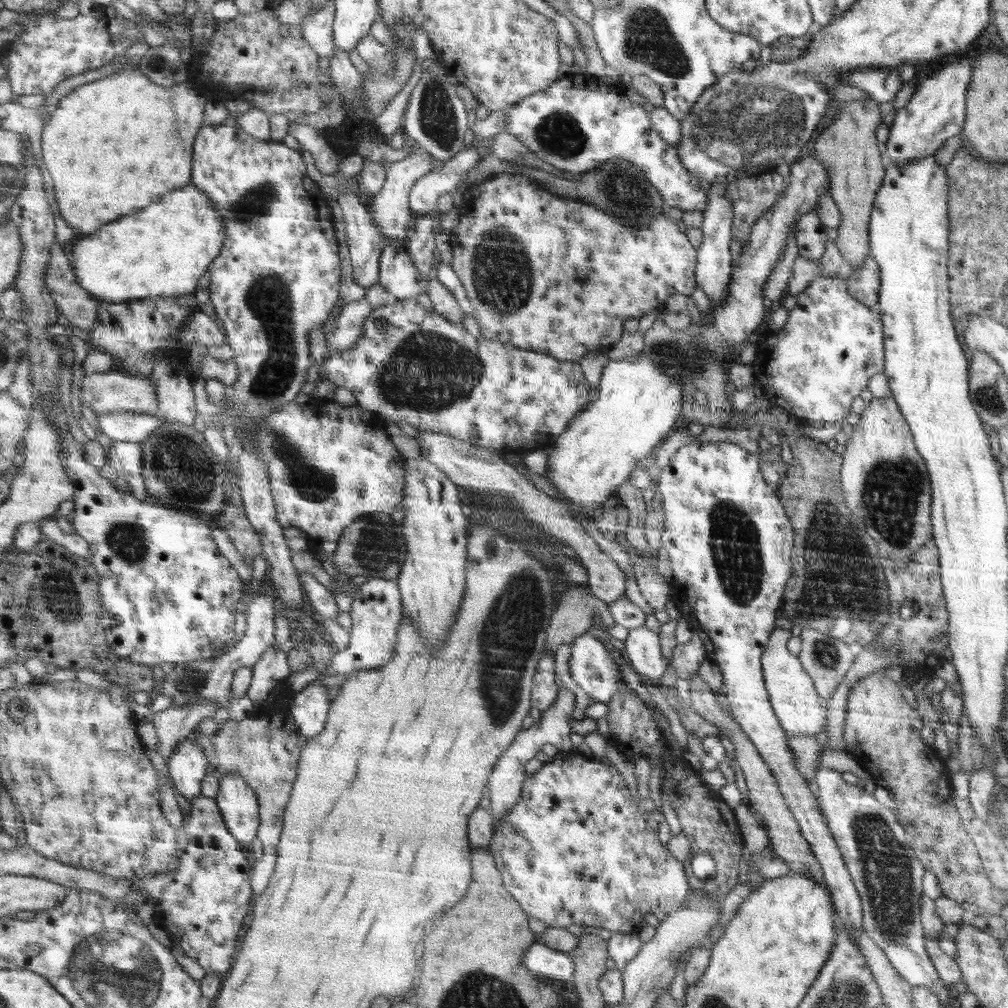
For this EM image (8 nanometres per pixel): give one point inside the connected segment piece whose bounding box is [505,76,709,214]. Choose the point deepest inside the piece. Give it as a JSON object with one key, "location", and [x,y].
{"location":[574,129]}

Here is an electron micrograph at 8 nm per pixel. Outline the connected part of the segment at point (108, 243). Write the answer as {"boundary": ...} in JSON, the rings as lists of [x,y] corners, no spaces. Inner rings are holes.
{"boundary":[[[195,182],[167,194],[155,206],[131,218],[103,226],[99,234],[73,246],[79,284],[105,302],[135,302],[147,298],[191,298],[199,280],[223,254],[227,244],[227,218],[215,198]]]}

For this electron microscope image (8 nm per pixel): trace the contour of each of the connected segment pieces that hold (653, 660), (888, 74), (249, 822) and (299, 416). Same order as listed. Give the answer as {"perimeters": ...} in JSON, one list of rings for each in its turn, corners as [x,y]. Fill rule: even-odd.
{"perimeters":[[[[641,626],[631,630],[621,642],[623,660],[633,668],[633,672],[637,672],[641,680],[649,680],[651,684],[657,684],[667,668],[657,640],[659,638],[653,632]]],[[[855,70],[847,74],[845,84],[861,88],[877,104],[891,102],[899,92],[899,70]]],[[[227,774],[227,778],[219,780],[219,784],[221,788],[215,802],[221,810],[225,826],[231,832],[231,836],[245,850],[249,850],[251,842],[259,838],[261,828],[259,798],[239,774]]],[[[291,402],[263,422],[259,428],[257,448],[271,466],[273,496],[281,526],[301,528],[313,542],[319,542],[319,556],[323,554],[333,564],[349,526],[371,514],[391,514],[407,498],[407,458],[395,446],[387,420],[359,404],[345,408],[329,402],[325,408],[319,408],[309,404],[297,406]]]]}

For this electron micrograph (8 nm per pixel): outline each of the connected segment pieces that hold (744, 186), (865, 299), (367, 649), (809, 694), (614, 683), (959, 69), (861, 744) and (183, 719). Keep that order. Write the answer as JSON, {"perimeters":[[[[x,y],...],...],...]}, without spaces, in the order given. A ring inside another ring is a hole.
{"perimeters":[[[[771,172],[771,174],[761,174],[759,178],[739,178],[725,186],[727,186],[727,198],[731,202],[731,220],[733,220],[731,240],[737,240],[745,250],[749,248],[753,226],[759,222],[759,218],[763,218],[777,206],[777,202],[785,196],[789,184],[787,184],[787,178],[781,178],[777,172]]],[[[869,256],[867,262],[861,266],[859,272],[851,272],[849,278],[845,278],[849,284],[849,294],[859,300],[865,306],[873,306],[879,298],[879,288],[881,288],[881,278],[879,278],[879,266],[877,262]]],[[[377,576],[371,578],[367,584],[363,584],[363,590],[353,602],[349,614],[353,618],[353,640],[349,644],[349,650],[341,650],[337,652],[337,656],[333,656],[331,672],[351,676],[357,672],[373,672],[385,668],[385,662],[391,662],[397,654],[399,630],[405,620],[399,582]]],[[[777,628],[775,636],[771,638],[761,658],[761,670],[767,684],[769,702],[773,706],[775,718],[779,718],[779,724],[789,738],[815,738],[827,724],[825,714],[821,712],[819,694],[815,690],[815,682],[811,682],[813,678],[803,670],[803,664],[797,660],[797,656],[785,650],[787,638],[789,638],[789,632]]],[[[585,632],[585,634],[581,634],[579,638],[573,640],[573,644],[571,644],[571,656],[569,656],[569,660],[567,660],[567,666],[569,666],[571,680],[573,680],[593,702],[609,704],[613,698],[619,698],[619,696],[637,698],[637,700],[645,706],[645,710],[651,712],[651,716],[653,716],[655,710],[663,716],[663,712],[659,710],[659,706],[657,706],[655,702],[651,702],[651,700],[641,700],[641,698],[625,684],[621,668],[617,668],[617,666],[613,664],[613,658],[607,654],[607,650],[605,650],[605,646],[601,644],[601,640],[595,640],[593,636],[589,636],[589,632]]],[[[957,60],[951,64],[943,64],[943,70],[923,80],[909,102],[895,112],[893,124],[889,126],[889,138],[885,142],[885,156],[889,166],[907,166],[911,162],[921,162],[923,158],[933,158],[935,150],[943,146],[947,140],[955,138],[963,124],[963,100],[965,86],[969,80],[969,60]]],[[[877,670],[871,676],[863,678],[857,682],[857,686],[851,690],[847,698],[847,710],[845,710],[845,726],[843,726],[843,744],[845,744],[845,754],[859,762],[875,786],[883,786],[893,794],[895,800],[895,820],[903,826],[907,844],[911,846],[911,852],[919,856],[919,860],[927,866],[927,870],[937,878],[943,898],[949,898],[957,902],[963,908],[965,916],[999,916],[999,912],[1007,906],[1007,900],[1003,894],[987,880],[979,854],[975,852],[973,842],[965,834],[965,826],[961,824],[961,816],[957,814],[957,808],[951,804],[953,800],[945,800],[951,794],[949,782],[945,782],[945,772],[941,776],[941,762],[935,754],[933,746],[925,746],[919,738],[919,728],[921,720],[919,714],[903,700],[905,696],[899,694],[897,686],[883,676],[885,670]]],[[[207,702],[193,704],[187,708],[169,706],[165,712],[159,712],[159,714],[151,714],[151,710],[141,704],[133,704],[131,708],[133,708],[135,720],[139,724],[147,722],[147,724],[155,726],[157,740],[159,740],[157,754],[161,754],[165,764],[173,758],[177,748],[187,738],[193,738],[197,724],[201,724],[205,718],[213,718],[213,714],[219,710],[217,704],[207,704]]]]}

